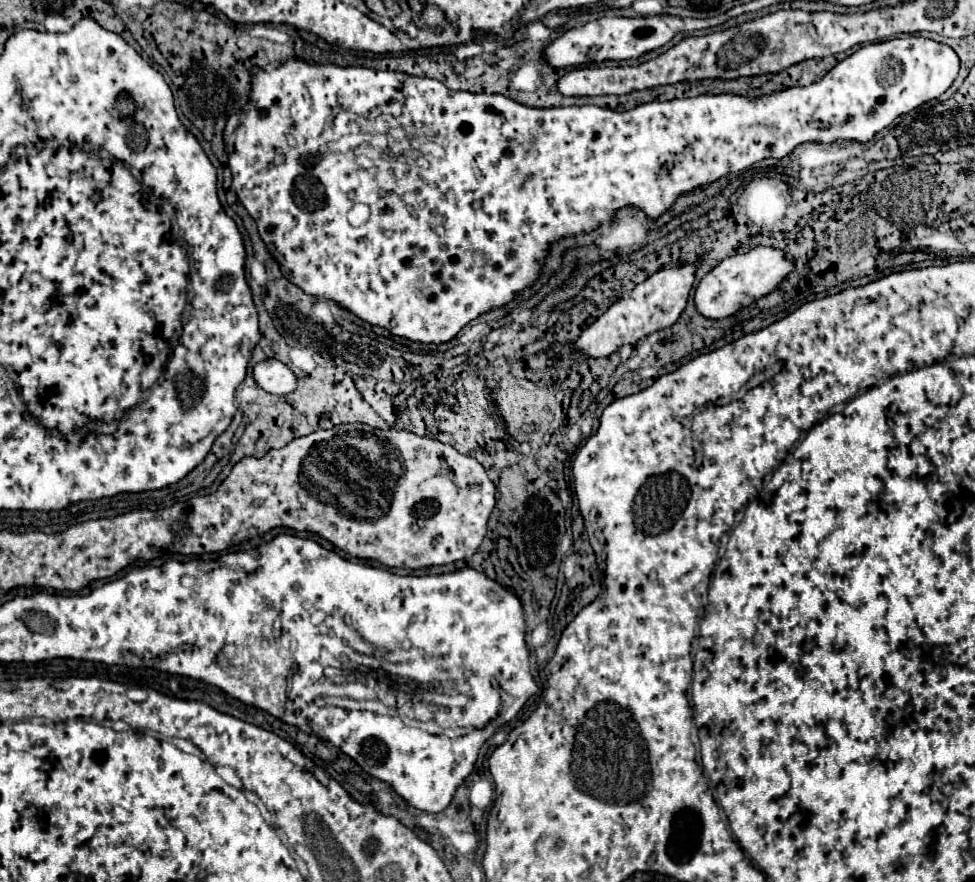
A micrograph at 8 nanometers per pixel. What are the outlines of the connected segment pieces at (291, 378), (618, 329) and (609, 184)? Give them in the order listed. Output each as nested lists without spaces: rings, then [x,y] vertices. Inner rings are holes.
[[[267,359],[255,365],[253,377],[261,389],[273,395],[287,395],[297,387],[295,373],[277,359]]]
[[[695,265],[657,271],[645,283],[637,285],[631,293],[627,293],[617,303],[613,303],[591,327],[587,327],[575,341],[575,347],[591,357],[607,357],[623,345],[637,343],[639,339],[647,337],[653,331],[671,327],[687,305],[689,291],[693,287],[693,273],[695,273]]]
[[[907,36],[902,38],[894,38],[889,41],[883,41],[883,43],[869,43],[869,45],[863,45],[861,49],[857,49],[855,53],[851,53],[849,57],[845,57],[845,61],[837,63],[823,79],[811,83],[811,85],[803,85],[803,87],[785,87],[777,93],[771,93],[771,95],[763,95],[763,97],[741,97],[741,95],[733,95],[733,93],[721,93],[721,95],[697,95],[697,97],[689,97],[689,99],[673,99],[673,101],[653,101],[651,103],[645,103],[645,105],[637,105],[635,109],[629,109],[629,111],[613,111],[613,109],[605,109],[605,107],[597,107],[597,105],[583,105],[583,107],[551,107],[551,109],[539,109],[539,107],[527,107],[527,105],[521,105],[517,101],[513,101],[511,97],[505,97],[505,95],[487,95],[487,93],[469,93],[469,91],[449,91],[441,81],[437,79],[429,79],[429,77],[413,77],[413,75],[407,75],[407,73],[397,73],[397,71],[375,71],[375,69],[367,69],[367,67],[339,67],[339,65],[333,65],[333,63],[325,63],[325,65],[319,65],[319,63],[309,63],[309,61],[303,61],[301,57],[293,57],[293,59],[287,59],[283,63],[279,63],[275,69],[267,71],[265,67],[251,67],[249,73],[251,73],[251,95],[249,95],[249,101],[237,111],[233,113],[229,119],[227,119],[227,125],[225,125],[225,131],[223,131],[223,141],[225,141],[225,151],[227,151],[227,157],[229,157],[229,169],[233,173],[233,183],[231,183],[231,189],[237,193],[239,201],[245,205],[245,209],[249,211],[249,215],[255,219],[257,227],[259,227],[259,235],[263,239],[263,243],[267,245],[269,253],[273,255],[273,259],[279,263],[283,275],[289,277],[289,281],[293,285],[297,285],[299,289],[303,289],[307,295],[313,295],[317,299],[327,299],[327,301],[335,301],[337,305],[341,305],[343,309],[351,311],[353,315],[361,317],[363,321],[371,323],[371,325],[377,325],[377,327],[383,327],[387,329],[391,335],[395,337],[405,337],[413,343],[435,343],[435,345],[441,345],[441,343],[447,343],[451,341],[469,321],[477,319],[479,315],[483,313],[489,313],[497,307],[503,307],[507,303],[511,303],[519,293],[523,293],[523,289],[531,287],[533,283],[537,283],[537,279],[541,277],[541,267],[545,263],[545,257],[549,255],[549,247],[553,243],[557,243],[559,239],[565,239],[565,237],[571,237],[571,235],[579,235],[579,233],[591,233],[593,229],[597,229],[599,225],[603,223],[611,223],[615,219],[615,213],[623,207],[633,207],[633,209],[641,209],[645,211],[645,215],[651,219],[651,221],[657,221],[661,215],[665,215],[673,205],[675,201],[681,197],[681,195],[689,195],[689,193],[695,193],[699,189],[705,189],[709,185],[713,185],[717,179],[721,179],[723,175],[729,175],[729,173],[741,173],[741,171],[747,171],[753,163],[759,163],[763,159],[783,159],[787,157],[797,145],[801,143],[835,143],[835,141],[857,141],[857,143],[867,143],[871,141],[881,129],[885,129],[895,117],[903,115],[903,113],[909,113],[913,111],[915,107],[931,101],[931,99],[937,99],[941,97],[949,87],[951,83],[955,81],[957,77],[957,71],[959,71],[959,57],[957,53],[949,47],[949,45],[943,45],[943,43],[937,43],[933,39]],[[349,133],[371,133],[371,135],[377,135],[377,139],[371,139],[371,141],[365,141],[369,151],[367,149],[361,149],[361,151],[349,151],[349,153],[331,153],[327,149],[327,141],[333,141],[333,139],[339,139],[341,135],[349,135]],[[387,145],[393,147],[393,151],[397,155],[393,155],[393,151],[385,151]],[[405,147],[411,147],[409,155],[403,155],[403,149]],[[433,153],[445,153],[443,159],[437,159]],[[355,203],[365,203],[369,205],[371,209],[371,215],[369,215],[369,221],[361,227],[351,227],[349,221],[347,221],[347,211],[351,209],[351,205]]]

